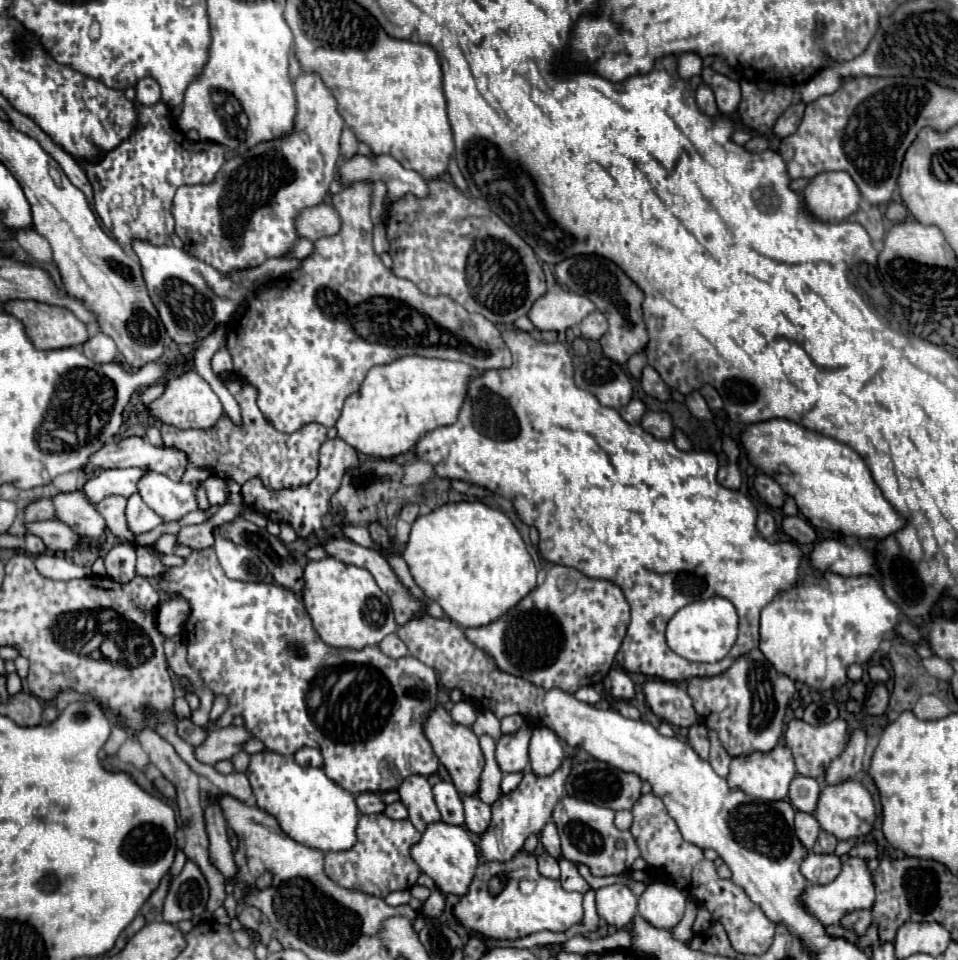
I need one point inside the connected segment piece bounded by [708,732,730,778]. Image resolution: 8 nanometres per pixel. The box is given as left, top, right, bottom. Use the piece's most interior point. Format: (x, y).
(719, 760)

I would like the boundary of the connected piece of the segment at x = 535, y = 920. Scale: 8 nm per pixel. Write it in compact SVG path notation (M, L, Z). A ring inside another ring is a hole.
M518 852L510 862L488 862L480 864L480 874L474 876L468 894L464 894L452 908L454 918L464 924L468 930L478 932L486 938L522 938L540 930L562 932L568 930L572 924L582 920L582 894L580 892L566 892L558 880L550 880L538 874L536 870L536 856ZM492 876L506 878L504 888L494 896L488 890L488 882ZM516 876L536 880L536 888L532 894L524 896L518 890Z

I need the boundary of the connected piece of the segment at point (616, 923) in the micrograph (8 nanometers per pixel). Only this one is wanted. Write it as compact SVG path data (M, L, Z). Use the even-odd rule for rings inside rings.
M612 884L596 890L598 916L612 928L626 928L636 914L636 896L628 886Z

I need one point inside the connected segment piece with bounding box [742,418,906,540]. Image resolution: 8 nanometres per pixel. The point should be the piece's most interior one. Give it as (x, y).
(833, 487)

